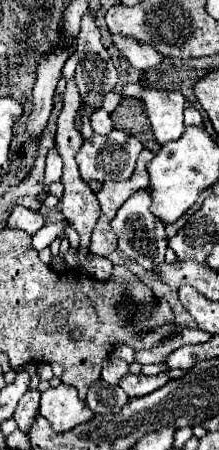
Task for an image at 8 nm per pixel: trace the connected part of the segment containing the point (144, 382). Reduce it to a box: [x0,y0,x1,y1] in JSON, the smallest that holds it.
[121,372,169,398]

